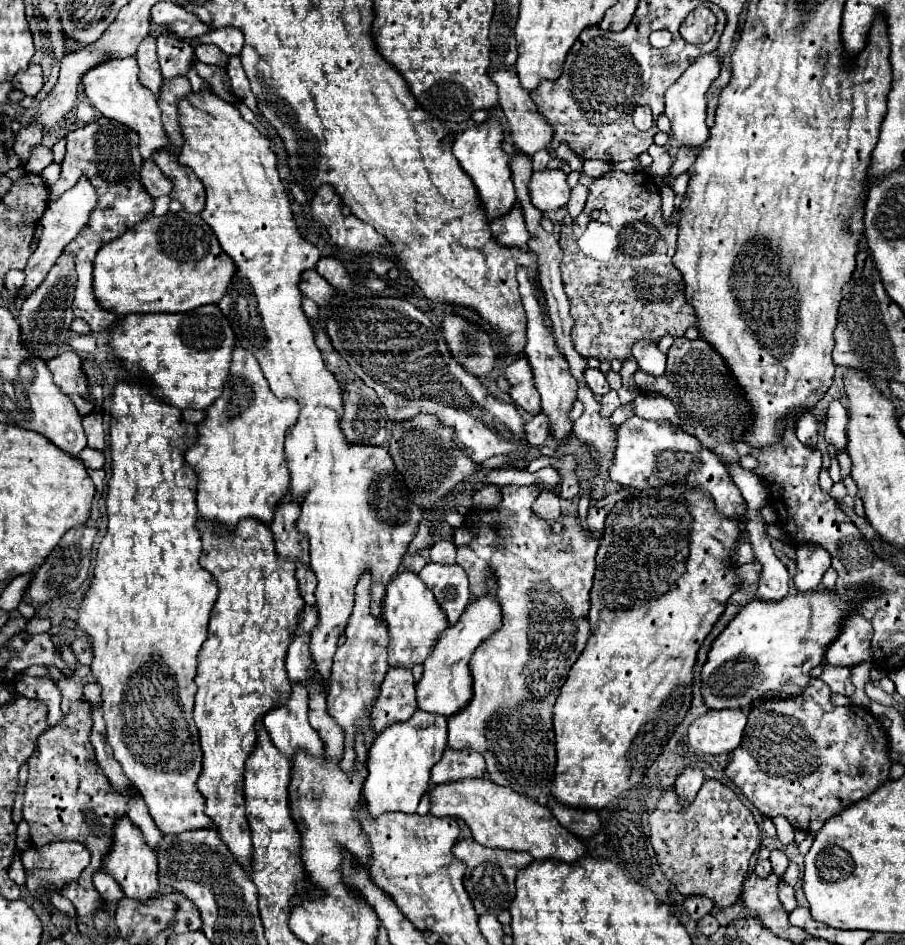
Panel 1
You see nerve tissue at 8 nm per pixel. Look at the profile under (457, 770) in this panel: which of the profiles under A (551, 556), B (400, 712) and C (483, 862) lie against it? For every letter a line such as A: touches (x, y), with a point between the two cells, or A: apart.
A: touches (476, 751)
B: apart
C: apart

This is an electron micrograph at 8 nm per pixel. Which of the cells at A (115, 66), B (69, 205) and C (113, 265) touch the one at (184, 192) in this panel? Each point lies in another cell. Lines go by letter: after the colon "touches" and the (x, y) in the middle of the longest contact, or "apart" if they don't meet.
A: touches (165, 150)
B: apart
C: touches (191, 213)

